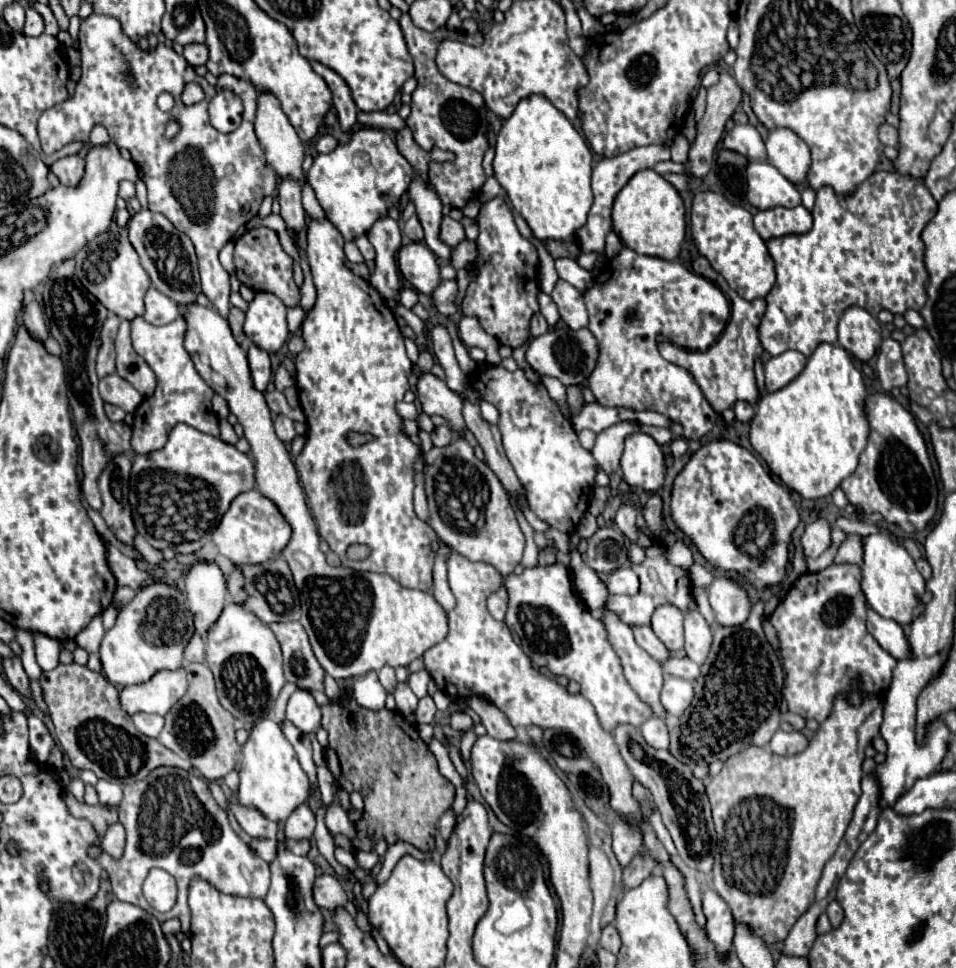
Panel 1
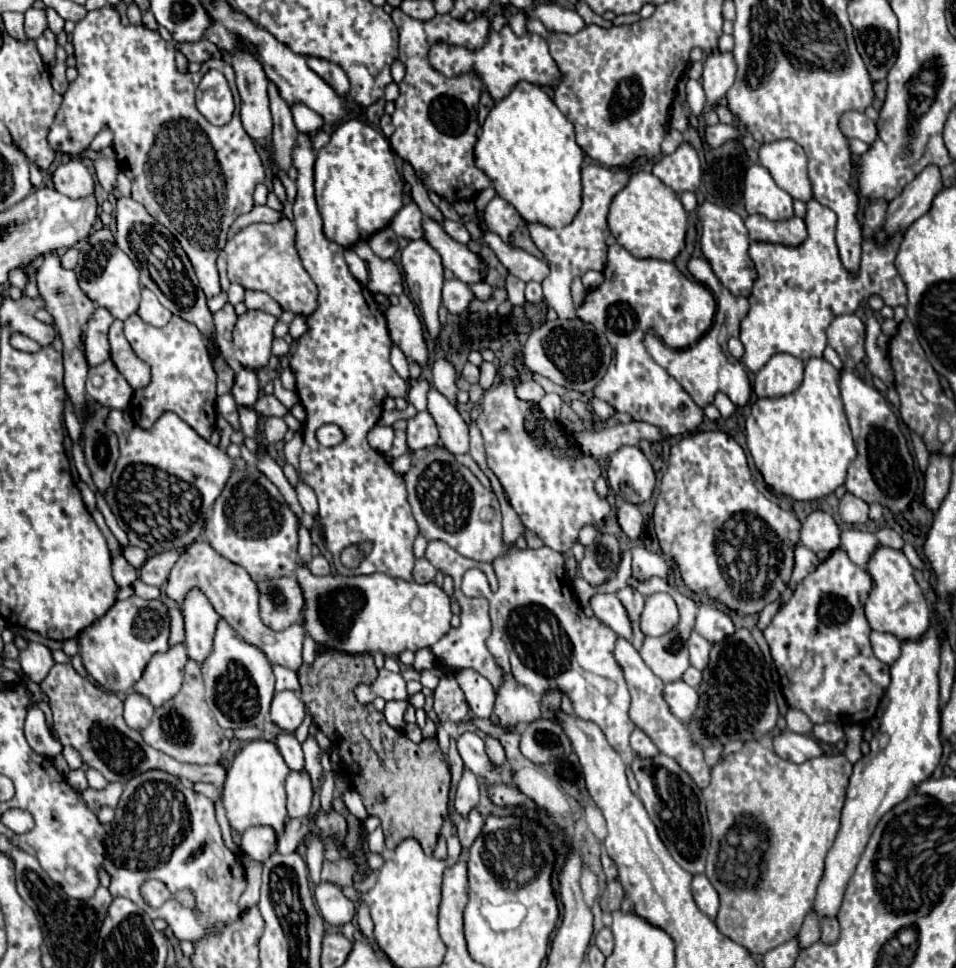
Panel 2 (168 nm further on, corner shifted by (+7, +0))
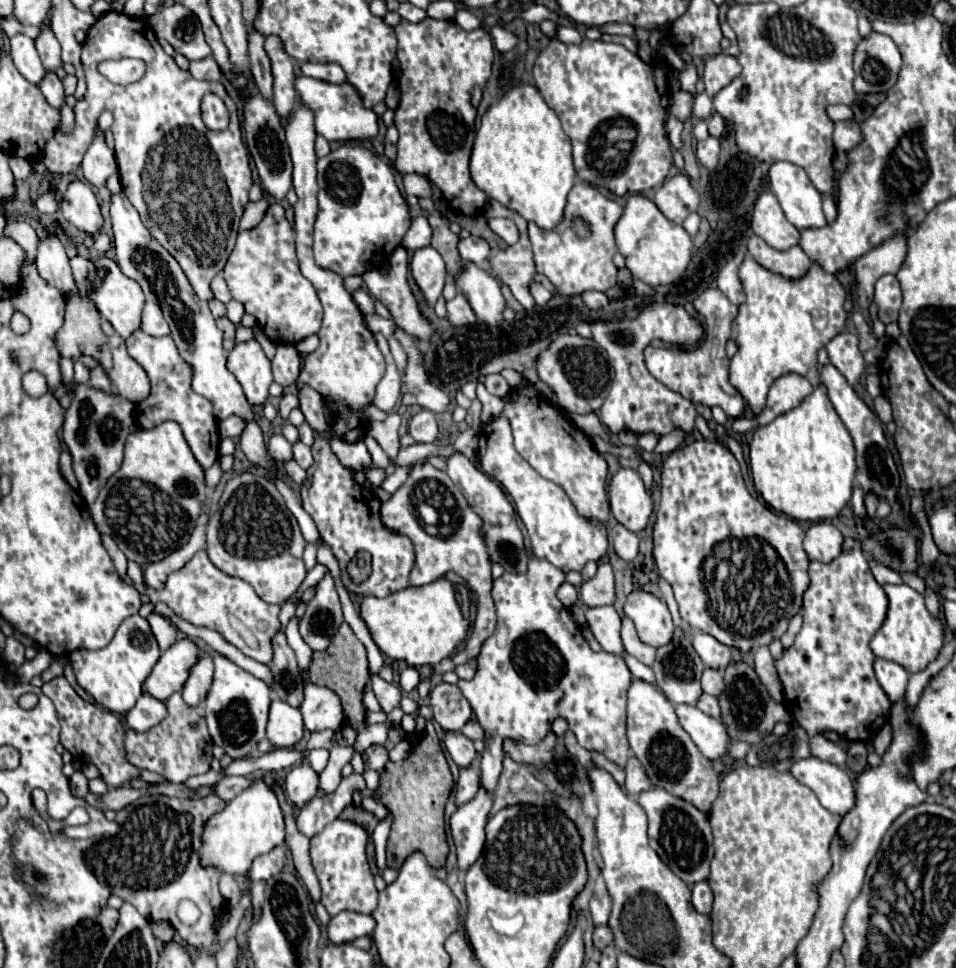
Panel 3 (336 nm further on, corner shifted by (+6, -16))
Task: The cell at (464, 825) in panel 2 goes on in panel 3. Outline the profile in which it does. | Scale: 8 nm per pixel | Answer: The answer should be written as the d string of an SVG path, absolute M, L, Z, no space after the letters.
M481 786L477 796L471 802L457 808L457 812L451 816L449 826L457 848L461 870L467 870L483 852L485 824L487 824L491 806L493 806L493 794Z

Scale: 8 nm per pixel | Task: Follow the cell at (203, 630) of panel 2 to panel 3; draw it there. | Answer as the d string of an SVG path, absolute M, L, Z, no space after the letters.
M203 650L189 672L189 680L183 686L183 700L189 706L201 704L211 688L211 680L213 680L213 658L207 650Z

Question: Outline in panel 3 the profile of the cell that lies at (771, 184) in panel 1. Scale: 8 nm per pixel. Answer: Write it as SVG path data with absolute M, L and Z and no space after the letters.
M771 190L759 192L753 206L750 228L777 250L787 250L799 242L799 230L785 218Z

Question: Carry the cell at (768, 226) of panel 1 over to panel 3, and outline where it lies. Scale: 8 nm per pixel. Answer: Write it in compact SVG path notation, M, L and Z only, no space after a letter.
M751 236L747 248L749 248L749 254L761 266L765 266L767 270L777 272L785 278L801 278L811 266L811 260L803 252L801 246L793 246L789 250L775 250L763 238Z

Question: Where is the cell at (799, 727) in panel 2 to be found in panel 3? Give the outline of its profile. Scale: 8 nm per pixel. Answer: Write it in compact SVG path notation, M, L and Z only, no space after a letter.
M817 734L809 740L809 748L811 748L811 754L815 758L821 758L821 760L827 760L827 762L833 762L837 766L843 766L845 760L847 760L847 754L841 746L837 746L835 742L827 740L823 734Z

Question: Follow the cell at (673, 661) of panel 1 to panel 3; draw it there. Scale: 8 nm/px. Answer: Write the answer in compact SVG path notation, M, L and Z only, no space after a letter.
M701 694L699 702L697 702L697 708L699 708L699 710L703 710L705 714L713 716L713 718L719 718L719 704L717 704L717 698L715 698L715 696Z

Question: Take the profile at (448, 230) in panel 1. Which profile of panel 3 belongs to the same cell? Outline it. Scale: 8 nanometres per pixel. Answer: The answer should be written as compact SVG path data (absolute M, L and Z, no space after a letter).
M469 236L465 240L459 240L459 254L463 260L467 262L475 262L479 266L483 266L491 254L491 248L489 244L483 240L483 238L477 238L477 236Z

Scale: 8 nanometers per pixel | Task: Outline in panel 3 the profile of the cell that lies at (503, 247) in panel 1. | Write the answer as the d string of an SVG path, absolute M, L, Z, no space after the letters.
M491 218L491 220L489 220L489 226L491 226L491 230L493 230L499 238L503 238L505 242L517 242L517 240L519 240L517 226L515 226L515 222L509 220L509 218Z

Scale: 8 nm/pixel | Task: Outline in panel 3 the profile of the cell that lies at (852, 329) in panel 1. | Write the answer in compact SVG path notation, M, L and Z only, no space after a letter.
M841 332L825 346L825 350L831 364L847 378L847 382L857 384L865 370L865 360L857 346L857 336L851 332Z

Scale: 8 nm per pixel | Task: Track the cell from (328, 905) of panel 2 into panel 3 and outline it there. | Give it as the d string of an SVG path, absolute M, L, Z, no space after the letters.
M339 912L327 924L327 936L333 944L353 942L359 936L369 936L375 928L375 920L359 912Z

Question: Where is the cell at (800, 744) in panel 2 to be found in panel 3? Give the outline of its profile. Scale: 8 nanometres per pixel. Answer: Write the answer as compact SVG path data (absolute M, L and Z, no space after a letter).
M809 756L807 760L795 762L789 772L797 782L809 786L827 810L843 816L855 806L853 782L843 768Z

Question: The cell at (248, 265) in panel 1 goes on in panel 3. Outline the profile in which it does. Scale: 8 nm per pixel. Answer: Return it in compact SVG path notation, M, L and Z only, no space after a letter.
M271 204L265 218L253 230L239 232L237 244L223 268L225 282L231 290L231 296L245 306L245 312L253 314L261 326L261 330L275 342L283 340L287 344L295 344L311 334L317 334L323 320L323 306L317 298L313 284L299 272L299 260L295 254L295 236L293 228L285 218L285 210L281 204Z

